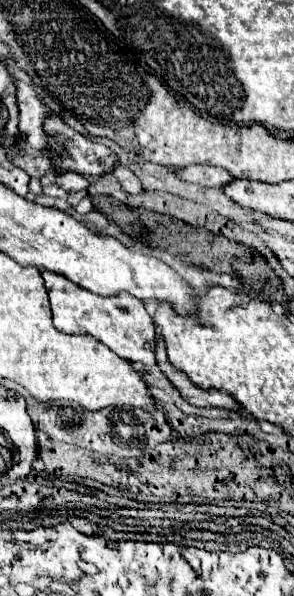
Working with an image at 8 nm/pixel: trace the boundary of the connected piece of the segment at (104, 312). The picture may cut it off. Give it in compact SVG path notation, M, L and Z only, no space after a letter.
M44 272L42 274L46 282L46 290L50 296L54 326L64 334L88 334L106 344L112 352L118 356L140 362L146 366L154 366L154 336L156 326L148 312L144 310L142 300L134 298L132 294L118 294L118 296L98 296L82 286L76 286L74 282L68 282L68 278L60 278L60 274Z

